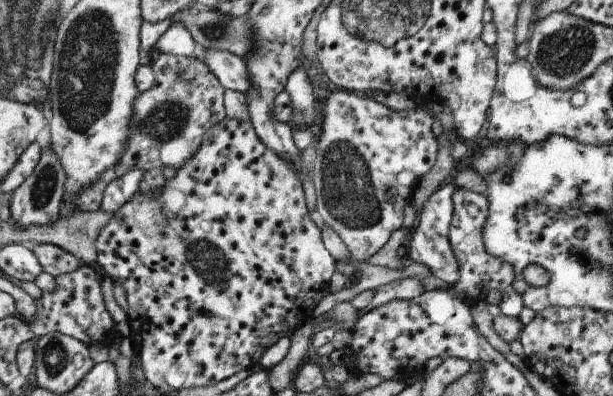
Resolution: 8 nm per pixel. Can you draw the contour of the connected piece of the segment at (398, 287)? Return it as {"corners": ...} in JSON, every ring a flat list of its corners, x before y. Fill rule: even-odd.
{"corners":[[404,278,396,280,386,285,377,287,372,299,366,306,356,310,358,317,374,309,375,307,387,304,392,300,413,300,424,293,424,288,420,281,414,278]]}

